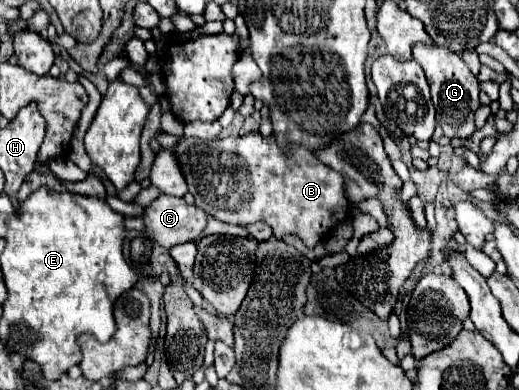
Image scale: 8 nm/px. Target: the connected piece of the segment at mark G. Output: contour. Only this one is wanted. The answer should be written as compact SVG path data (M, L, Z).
M416 45L414 47L414 59L420 63L420 67L426 73L430 93L432 93L432 103L436 107L436 121L442 127L446 137L460 137L460 139L470 139L472 133L476 131L476 121L474 115L480 107L478 93L480 93L480 83L468 69L468 65L462 61L460 55L440 49L436 45Z

